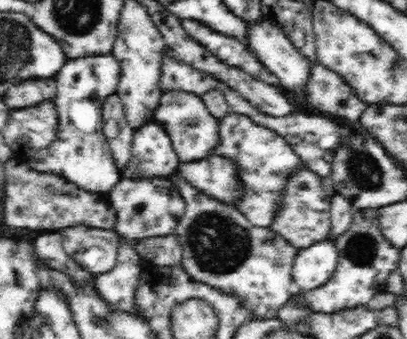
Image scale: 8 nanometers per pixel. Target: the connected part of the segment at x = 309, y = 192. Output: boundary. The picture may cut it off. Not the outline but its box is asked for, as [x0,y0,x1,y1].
[270,166,331,250]

